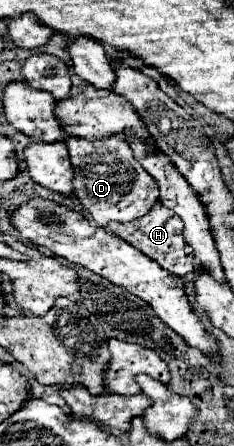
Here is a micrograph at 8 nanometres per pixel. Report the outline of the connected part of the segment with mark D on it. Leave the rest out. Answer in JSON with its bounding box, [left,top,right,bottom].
[64,135,158,227]

